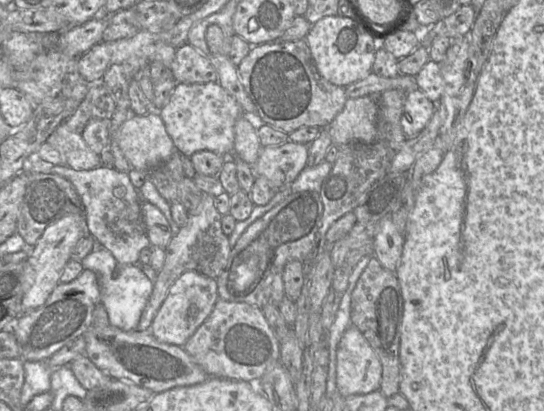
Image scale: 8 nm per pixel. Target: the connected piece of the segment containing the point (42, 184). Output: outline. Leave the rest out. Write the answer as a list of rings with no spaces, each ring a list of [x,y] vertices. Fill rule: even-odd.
[[[28,173],[28,183],[16,226],[16,232],[28,245],[35,246],[47,226],[72,213],[84,215],[84,205],[70,181],[57,174]]]

